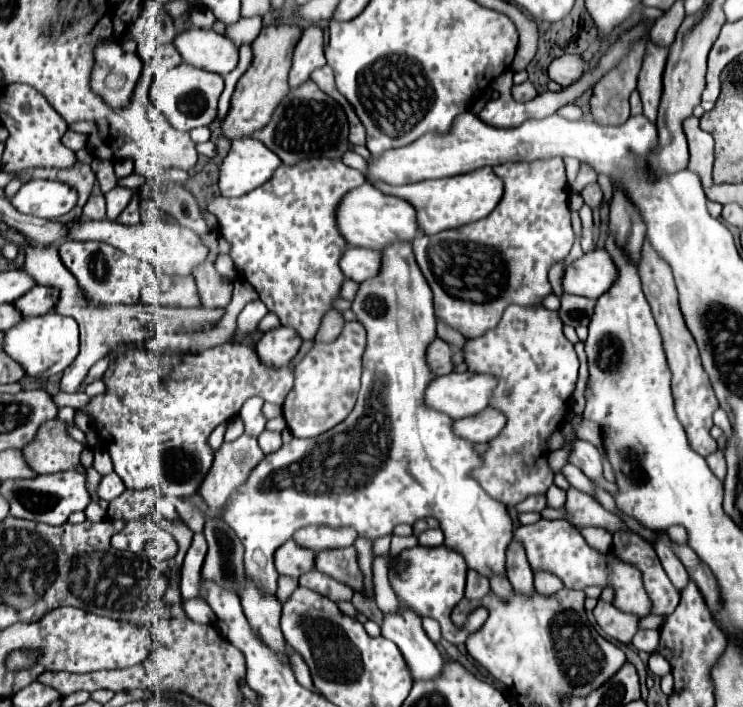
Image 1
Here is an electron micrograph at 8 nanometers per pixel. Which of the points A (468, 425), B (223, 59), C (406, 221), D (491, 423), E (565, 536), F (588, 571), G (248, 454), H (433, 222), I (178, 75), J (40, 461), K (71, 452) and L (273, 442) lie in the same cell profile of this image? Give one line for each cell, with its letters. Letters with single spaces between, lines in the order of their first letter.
A D
B
C
E F
G
H
I
J K
L

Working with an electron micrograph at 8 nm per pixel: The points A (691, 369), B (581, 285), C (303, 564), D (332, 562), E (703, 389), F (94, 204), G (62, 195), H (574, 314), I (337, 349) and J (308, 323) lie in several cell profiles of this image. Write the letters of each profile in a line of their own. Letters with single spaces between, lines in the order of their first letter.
A E
B
C
D
F
G
H
I
J

